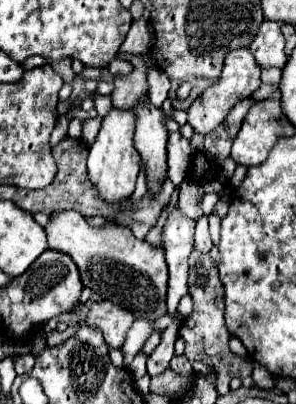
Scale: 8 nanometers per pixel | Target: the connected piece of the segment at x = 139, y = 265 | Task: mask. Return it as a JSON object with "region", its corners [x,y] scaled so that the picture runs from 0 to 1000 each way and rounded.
{"region":[[[216,522],[196,532],[169,537],[169,552],[149,562],[162,582],[162,616],[230,626],[250,651],[270,666],[270,686],[284,710],[311,710],[318,725],[338,725],[351,740],[426,760],[453,785],[493,790],[493,795],[527,795],[547,780],[561,780],[561,720],[568,720],[568,656],[554,636],[554,611],[547,606],[514,606],[493,592],[459,592],[453,577],[419,562],[419,557],[385,557],[365,552],[351,562],[304,562],[284,537],[257,522]]]}

